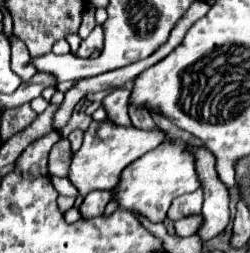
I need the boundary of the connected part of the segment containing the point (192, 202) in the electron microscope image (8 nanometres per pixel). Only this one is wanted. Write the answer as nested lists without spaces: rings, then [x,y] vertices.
[[[200,190],[192,192],[192,194],[178,196],[168,210],[168,220],[176,222],[176,220],[186,218],[186,216],[198,216],[200,208],[202,208],[202,192]]]

